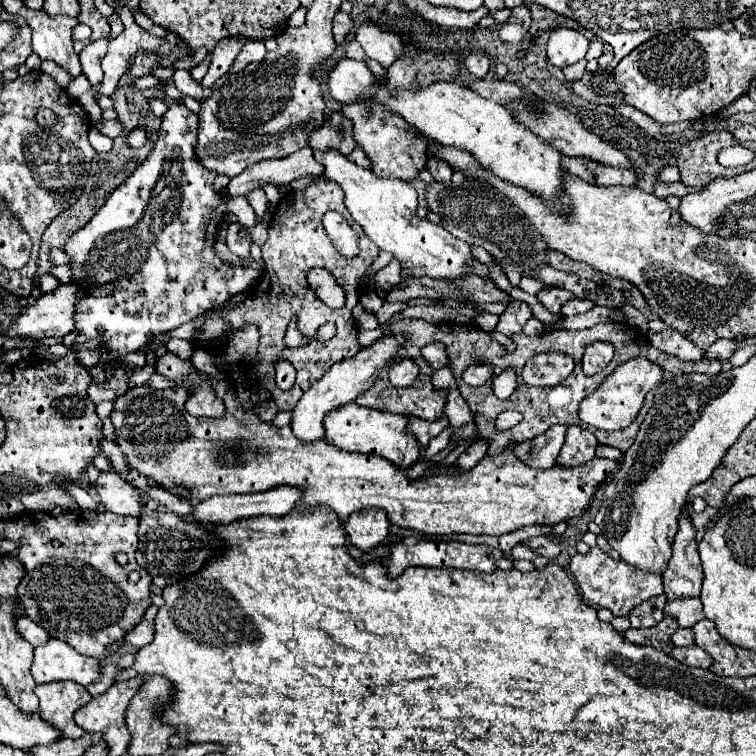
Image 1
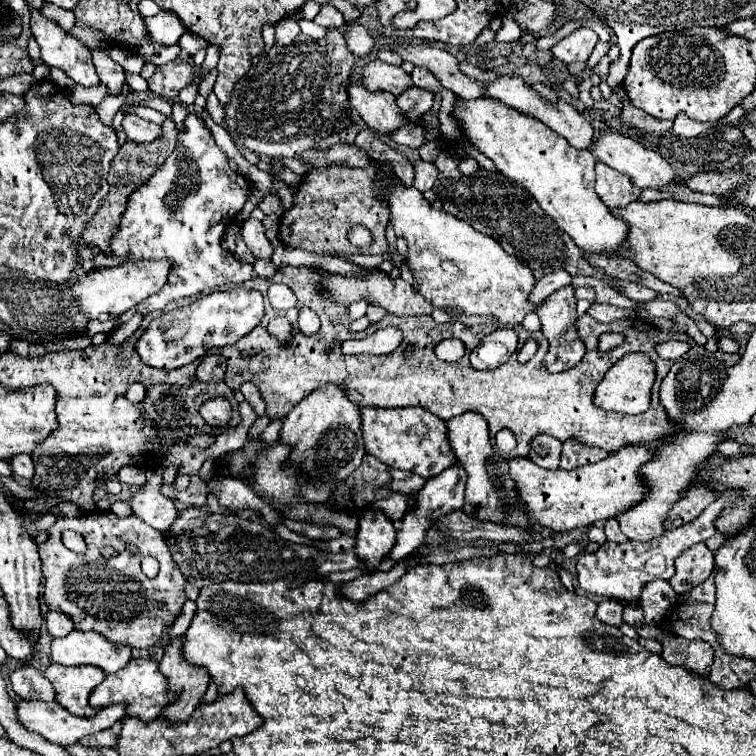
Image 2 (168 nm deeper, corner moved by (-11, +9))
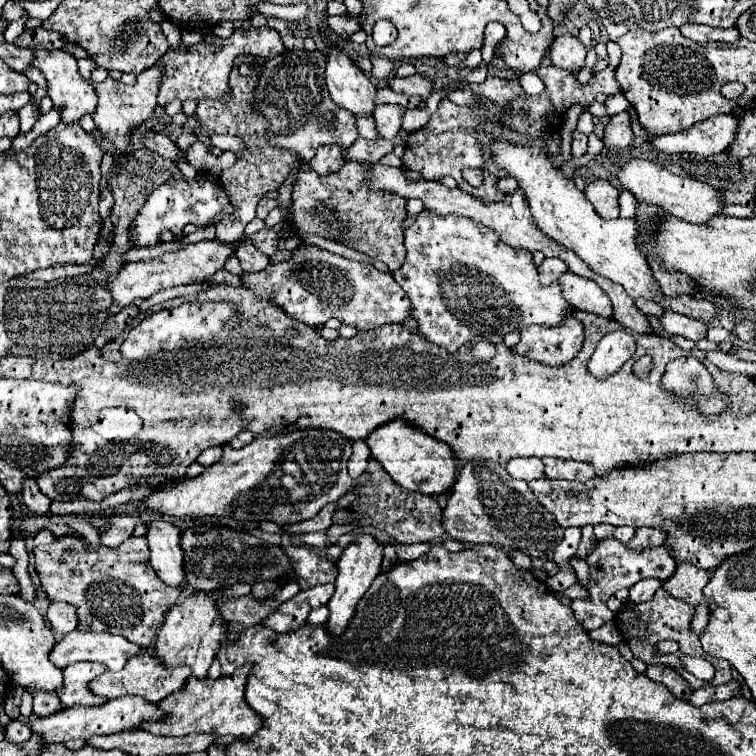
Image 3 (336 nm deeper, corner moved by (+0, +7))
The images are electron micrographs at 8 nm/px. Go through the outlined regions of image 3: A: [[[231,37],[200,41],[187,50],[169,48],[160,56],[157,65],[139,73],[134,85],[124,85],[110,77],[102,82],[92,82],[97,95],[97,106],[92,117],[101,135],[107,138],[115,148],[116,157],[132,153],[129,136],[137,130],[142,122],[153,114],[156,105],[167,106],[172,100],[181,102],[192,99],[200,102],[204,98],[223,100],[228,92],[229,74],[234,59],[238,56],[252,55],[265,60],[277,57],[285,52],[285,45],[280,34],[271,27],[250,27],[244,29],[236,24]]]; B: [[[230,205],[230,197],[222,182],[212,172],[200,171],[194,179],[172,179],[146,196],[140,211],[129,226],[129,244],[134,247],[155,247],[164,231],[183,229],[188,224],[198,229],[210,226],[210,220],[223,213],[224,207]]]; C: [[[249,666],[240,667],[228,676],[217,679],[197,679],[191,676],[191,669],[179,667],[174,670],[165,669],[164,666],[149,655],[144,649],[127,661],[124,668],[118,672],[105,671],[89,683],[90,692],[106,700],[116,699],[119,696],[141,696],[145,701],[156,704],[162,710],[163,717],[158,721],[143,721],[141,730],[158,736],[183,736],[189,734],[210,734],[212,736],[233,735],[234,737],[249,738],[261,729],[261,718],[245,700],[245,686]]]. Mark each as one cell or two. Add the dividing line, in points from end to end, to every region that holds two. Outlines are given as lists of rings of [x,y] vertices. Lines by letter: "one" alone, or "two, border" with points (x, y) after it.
A: two, border (157, 65), (160, 69), (160, 80), (156, 96), (157, 103)
B: one
C: two, border (190, 675), (179, 689), (174, 690), (154, 703)

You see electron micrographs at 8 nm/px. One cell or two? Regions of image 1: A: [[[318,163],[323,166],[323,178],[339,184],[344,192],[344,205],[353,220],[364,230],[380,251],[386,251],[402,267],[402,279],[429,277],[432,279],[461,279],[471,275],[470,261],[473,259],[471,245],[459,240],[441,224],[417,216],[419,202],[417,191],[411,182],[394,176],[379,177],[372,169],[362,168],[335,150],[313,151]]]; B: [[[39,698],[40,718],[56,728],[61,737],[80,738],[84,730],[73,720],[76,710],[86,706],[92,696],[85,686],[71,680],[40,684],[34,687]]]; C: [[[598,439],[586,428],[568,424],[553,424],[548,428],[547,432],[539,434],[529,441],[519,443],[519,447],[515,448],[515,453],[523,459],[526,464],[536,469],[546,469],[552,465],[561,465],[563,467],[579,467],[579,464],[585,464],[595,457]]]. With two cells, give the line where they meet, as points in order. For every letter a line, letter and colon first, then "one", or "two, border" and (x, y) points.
A: one
B: one
C: two, border (569, 426), (565, 432), (563, 444), (556, 456), (556, 463)

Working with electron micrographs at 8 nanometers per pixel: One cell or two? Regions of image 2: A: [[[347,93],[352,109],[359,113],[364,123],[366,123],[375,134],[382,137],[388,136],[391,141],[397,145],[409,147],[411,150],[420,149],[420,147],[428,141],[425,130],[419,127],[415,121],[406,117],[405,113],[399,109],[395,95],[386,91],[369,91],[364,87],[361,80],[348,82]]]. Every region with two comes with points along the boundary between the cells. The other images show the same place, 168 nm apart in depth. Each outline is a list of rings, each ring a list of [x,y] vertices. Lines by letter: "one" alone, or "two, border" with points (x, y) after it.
A: two, border (413, 121), (398, 126), (388, 136)

